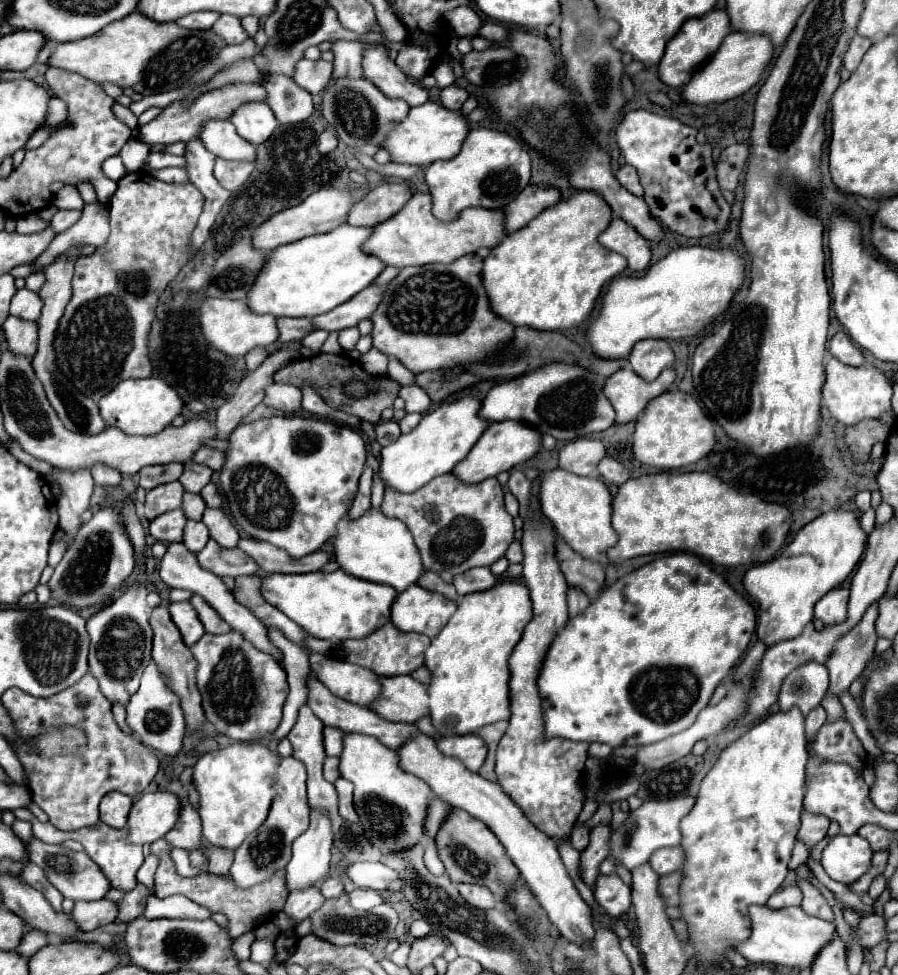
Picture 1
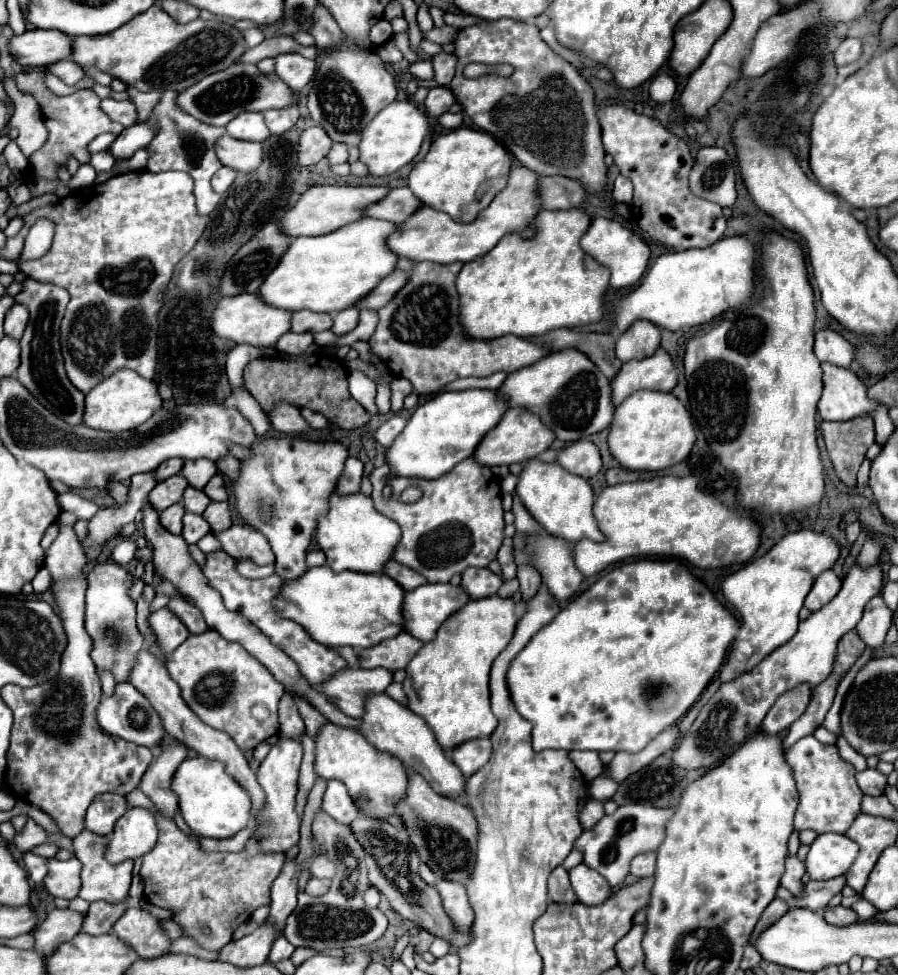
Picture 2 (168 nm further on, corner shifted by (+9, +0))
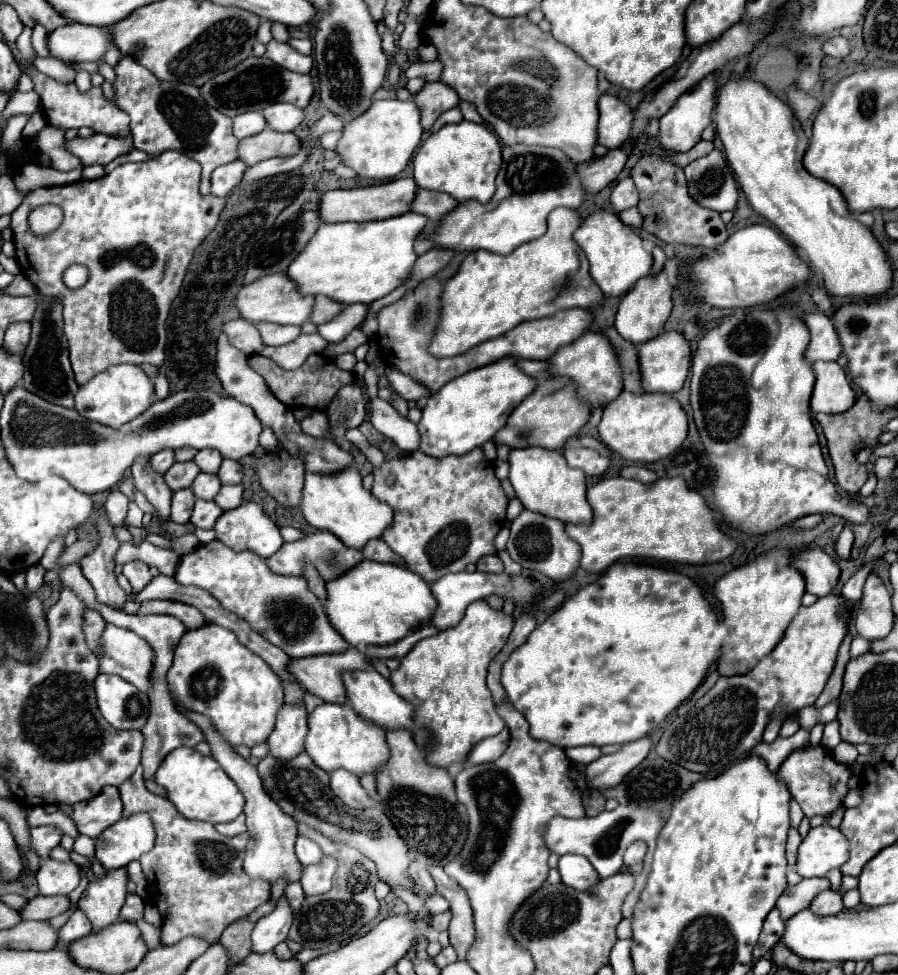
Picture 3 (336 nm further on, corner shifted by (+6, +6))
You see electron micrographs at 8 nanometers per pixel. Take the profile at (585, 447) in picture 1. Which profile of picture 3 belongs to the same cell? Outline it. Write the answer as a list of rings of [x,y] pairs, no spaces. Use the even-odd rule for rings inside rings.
[[[583,446],[565,448],[563,454],[565,454],[569,466],[583,470],[587,476],[599,476],[609,466],[609,458],[599,454],[595,448],[583,448]]]

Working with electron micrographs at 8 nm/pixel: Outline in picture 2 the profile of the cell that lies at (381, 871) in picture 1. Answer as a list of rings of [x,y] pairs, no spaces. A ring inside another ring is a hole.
[[[318,854],[310,864],[310,874],[312,878],[334,878],[334,864],[324,854]]]

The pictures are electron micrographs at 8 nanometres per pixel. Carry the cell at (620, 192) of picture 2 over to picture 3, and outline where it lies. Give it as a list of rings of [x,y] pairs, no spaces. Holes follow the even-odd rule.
[[[627,176],[627,178],[621,178],[613,192],[611,192],[611,204],[615,208],[615,212],[621,212],[625,208],[631,208],[631,206],[637,206],[639,198],[637,198],[637,188],[635,188],[635,182]]]

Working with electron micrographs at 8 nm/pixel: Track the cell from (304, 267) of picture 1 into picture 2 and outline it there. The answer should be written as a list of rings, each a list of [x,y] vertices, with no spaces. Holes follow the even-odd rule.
[[[362,218],[354,224],[348,224],[332,234],[308,238],[298,236],[292,240],[290,248],[282,256],[282,262],[270,272],[270,278],[258,290],[266,302],[284,310],[308,310],[334,313],[346,310],[366,298],[382,278],[396,270],[398,254],[394,254],[386,240],[392,232],[398,230],[398,224]],[[290,302],[308,302],[308,304],[290,304]]]

